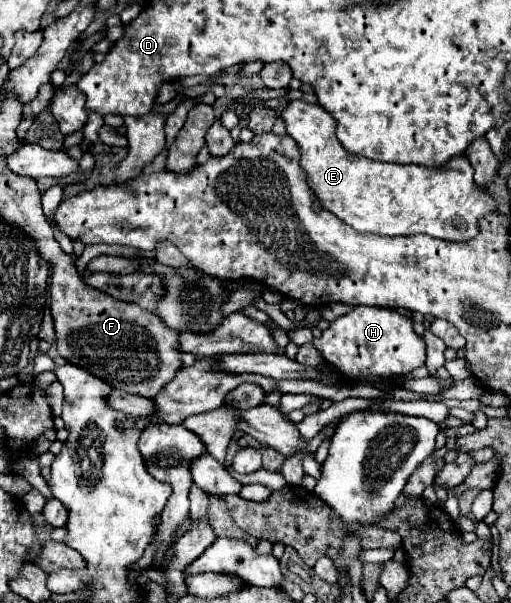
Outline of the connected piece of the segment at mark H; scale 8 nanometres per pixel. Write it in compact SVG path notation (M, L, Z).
M357 306L353 312L331 322L321 338L313 340L313 346L323 354L325 362L339 370L339 374L353 380L367 380L373 376L405 376L425 364L423 338L415 334L407 316L401 316L389 308Z

